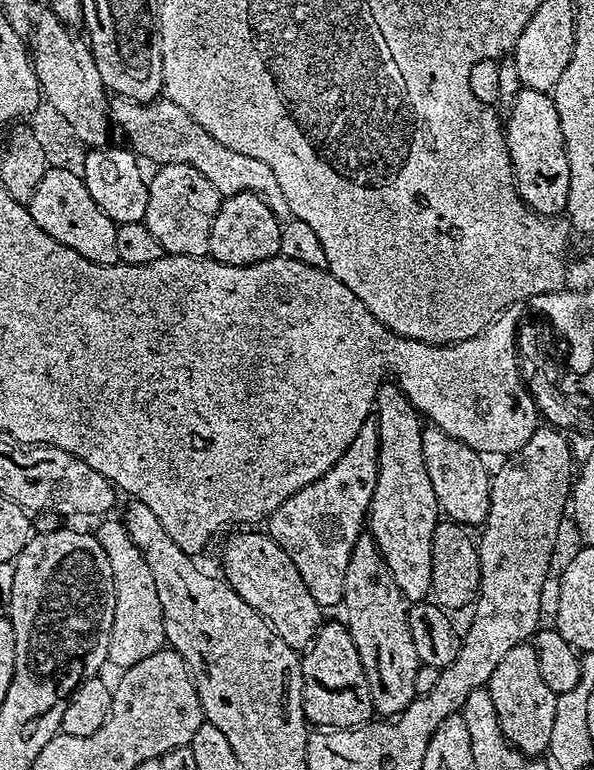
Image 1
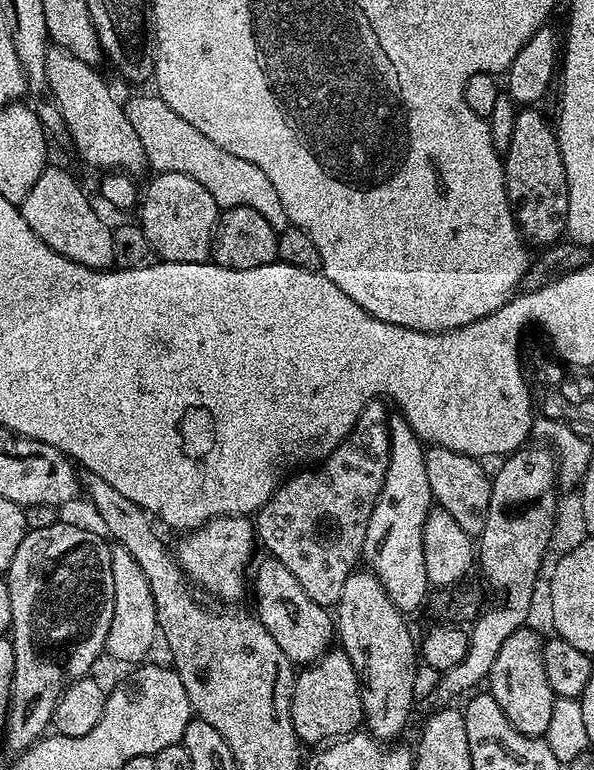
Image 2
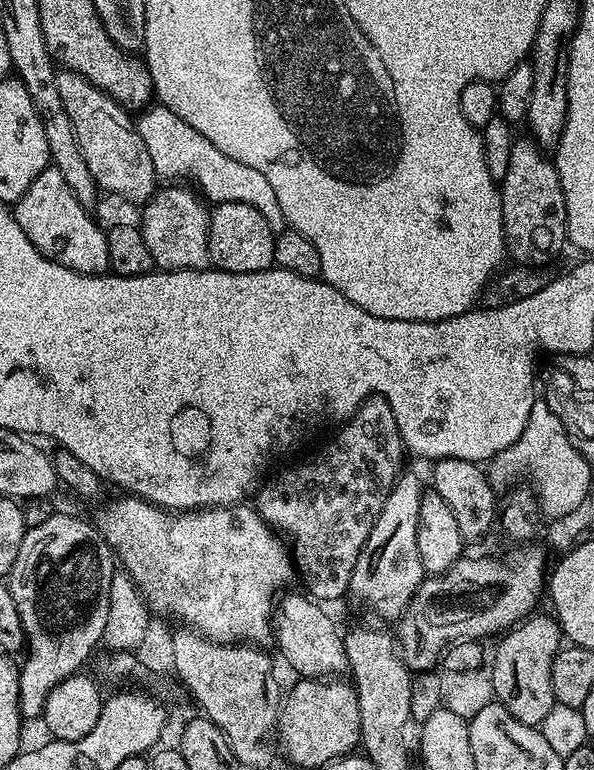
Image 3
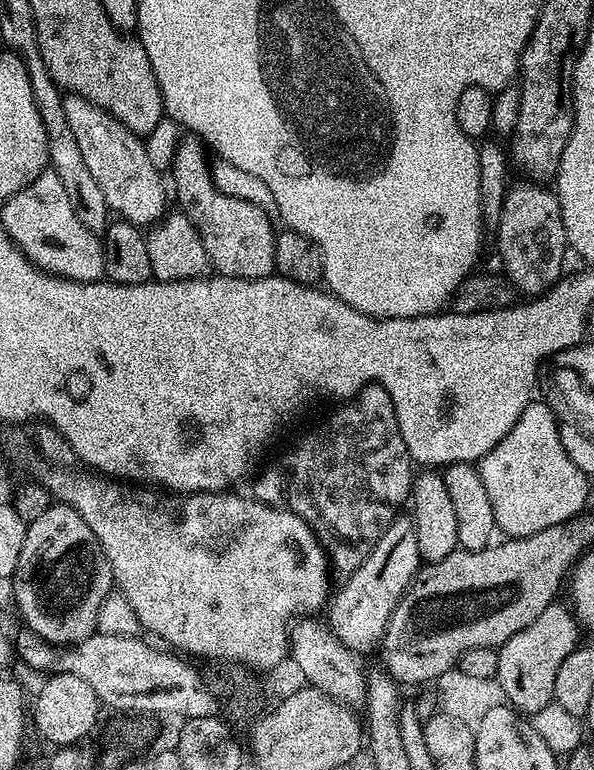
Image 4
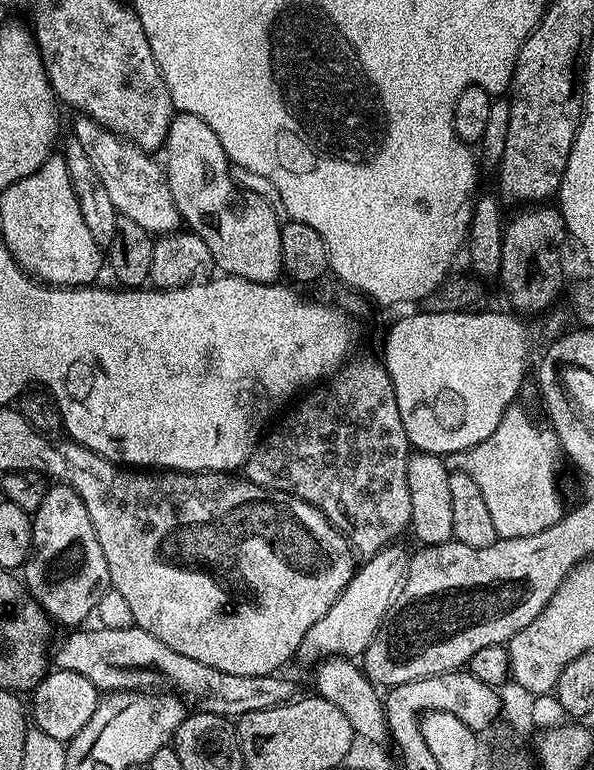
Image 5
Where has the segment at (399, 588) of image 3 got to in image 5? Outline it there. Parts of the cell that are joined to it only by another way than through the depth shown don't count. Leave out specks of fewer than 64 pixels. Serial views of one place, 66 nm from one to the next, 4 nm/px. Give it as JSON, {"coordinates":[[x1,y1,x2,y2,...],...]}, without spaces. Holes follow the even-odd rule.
{"coordinates":[[400,542,390,543,379,552,371,553,367,557,368,561,365,564,363,561,357,567,352,581,344,587,334,606,330,606,330,610,326,610,326,614,322,614,322,618,318,618,318,622,314,622,306,630,300,649,295,655,297,661,315,666,330,656,348,658,353,655,351,652,364,652,369,642,378,634,384,615,392,604,392,598,404,579,404,571,408,569,410,552,402,545]]}

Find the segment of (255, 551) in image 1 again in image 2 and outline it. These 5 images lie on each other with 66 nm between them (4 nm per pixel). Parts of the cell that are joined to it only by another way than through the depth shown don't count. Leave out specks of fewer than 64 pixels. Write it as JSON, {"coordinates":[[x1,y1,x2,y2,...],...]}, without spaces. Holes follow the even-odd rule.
{"coordinates":[[267,558,256,568,256,609,255,615,266,626,270,638,282,646,289,662,296,666,307,666,319,660,329,651,334,640,334,620,329,609,324,608,314,598,308,597,306,590,298,583,298,578,286,570,281,560]]}

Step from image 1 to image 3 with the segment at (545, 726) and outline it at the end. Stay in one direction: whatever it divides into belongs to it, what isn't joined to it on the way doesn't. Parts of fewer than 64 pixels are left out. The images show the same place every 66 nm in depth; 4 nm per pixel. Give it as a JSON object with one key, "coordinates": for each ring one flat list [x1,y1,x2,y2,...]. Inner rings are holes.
{"coordinates":[[529,615,499,637,500,645,490,656,490,671,495,699,506,706,518,722,540,726,556,703,554,690,550,686,550,666,561,650,562,633,551,615,536,615]]}

